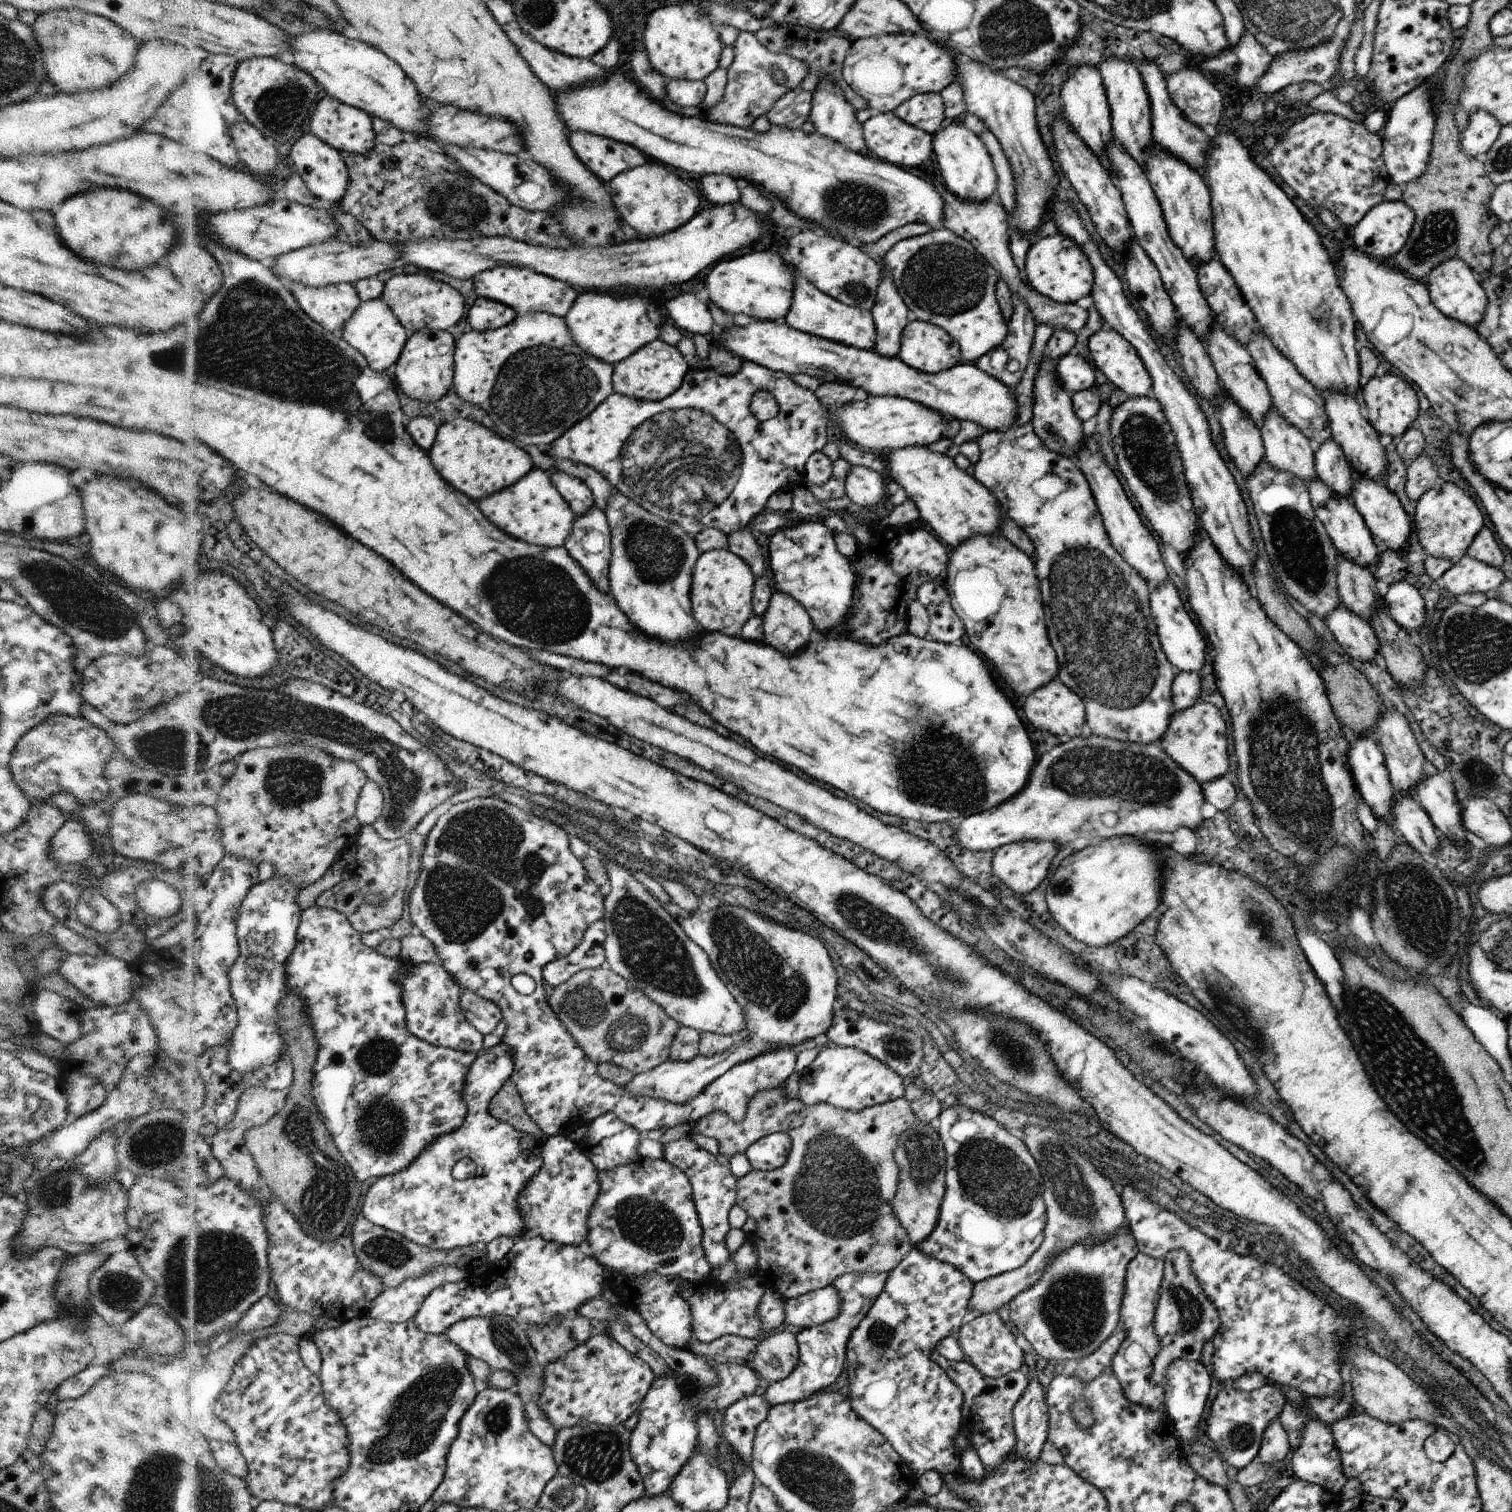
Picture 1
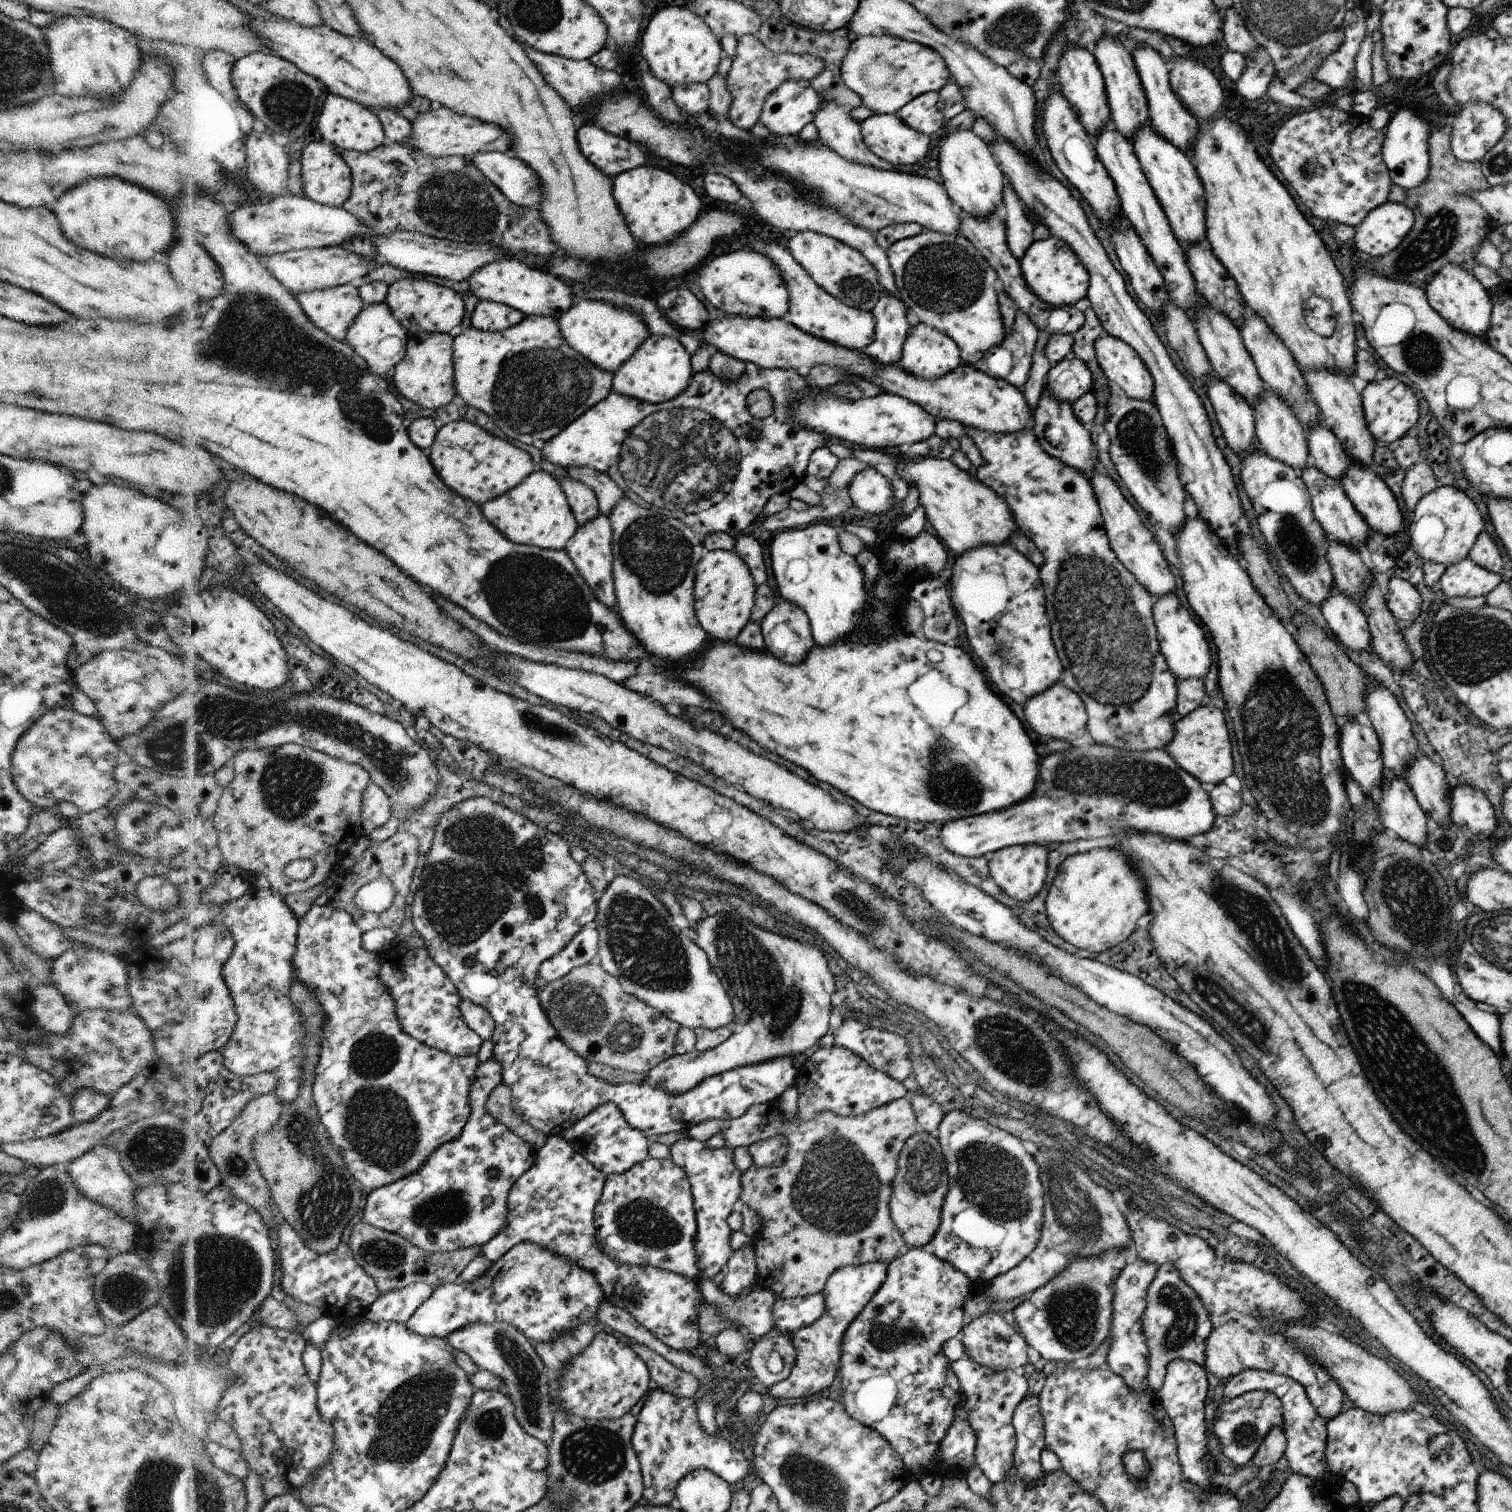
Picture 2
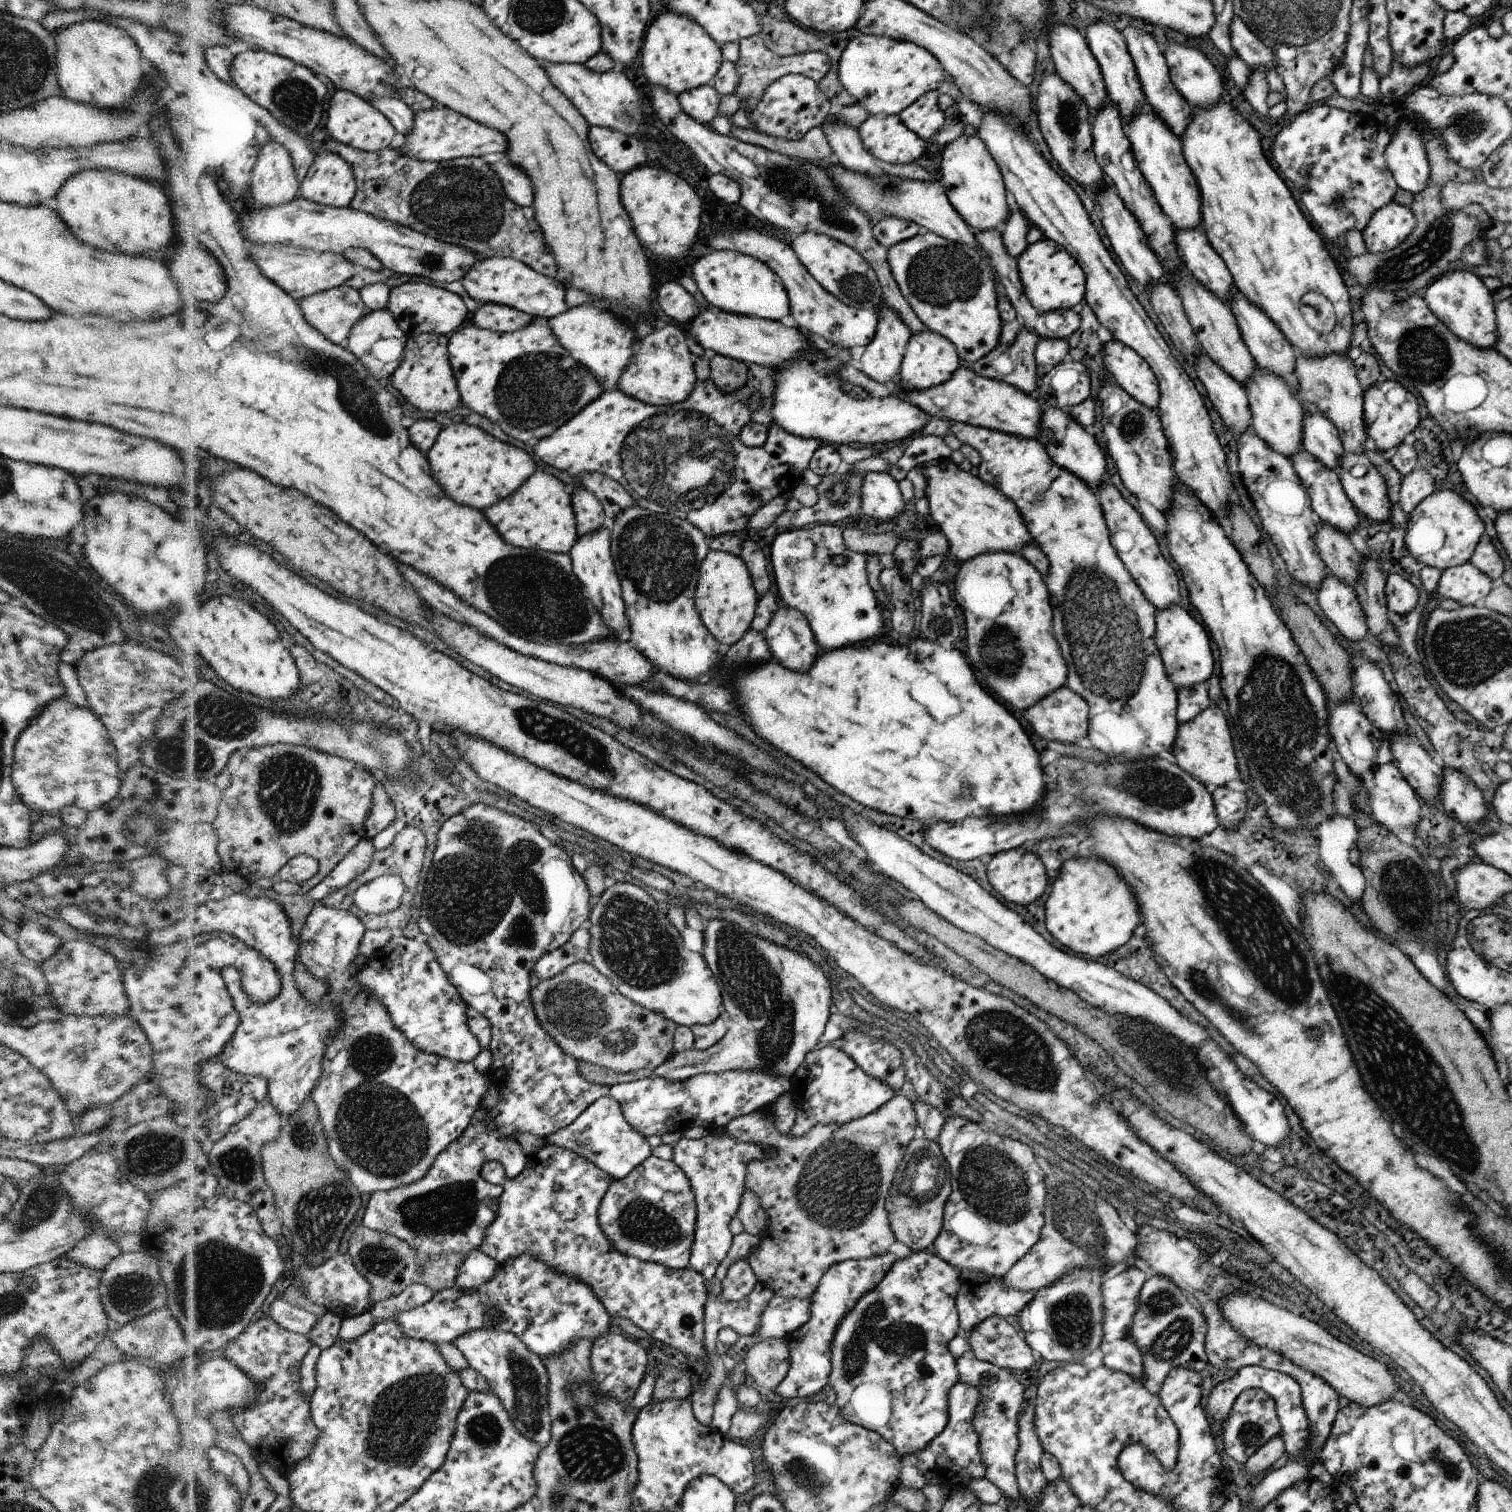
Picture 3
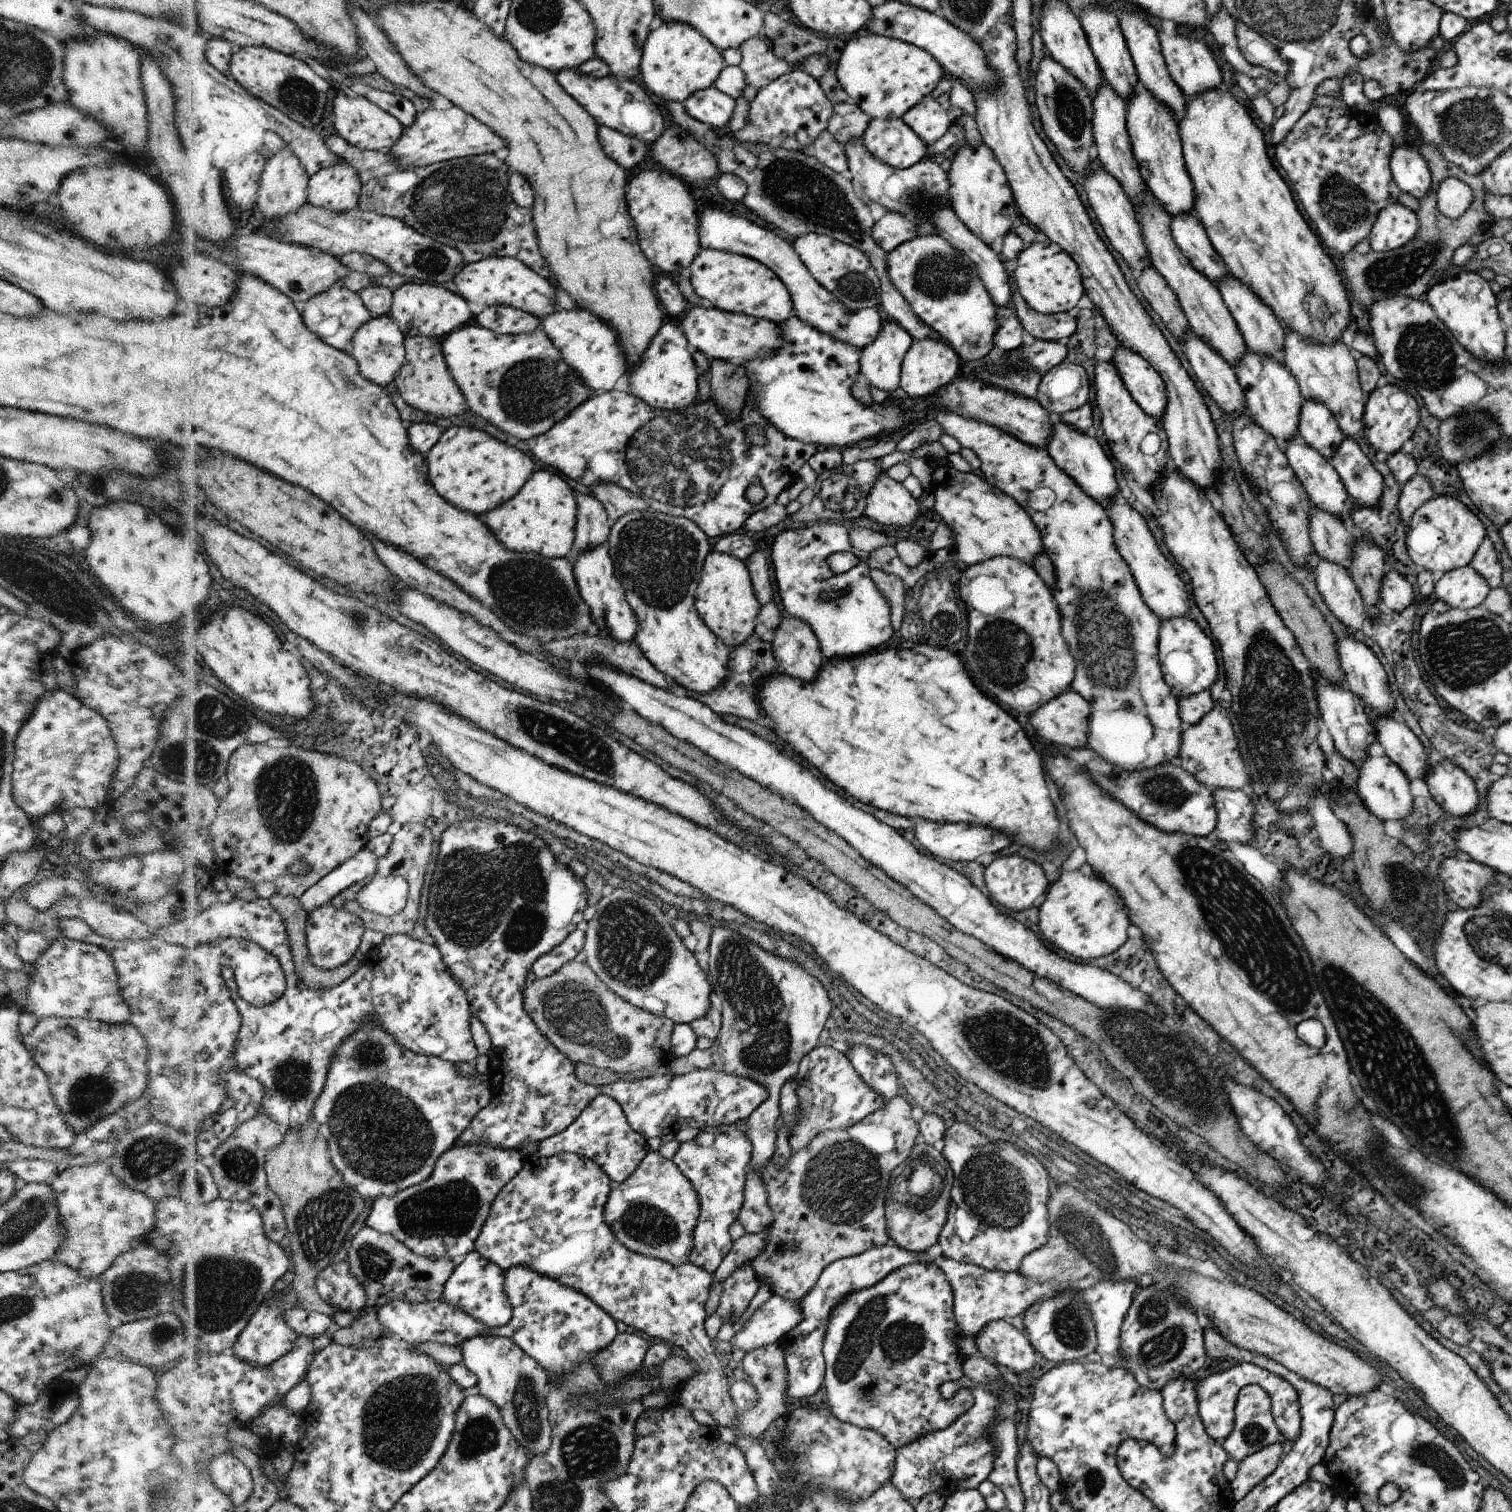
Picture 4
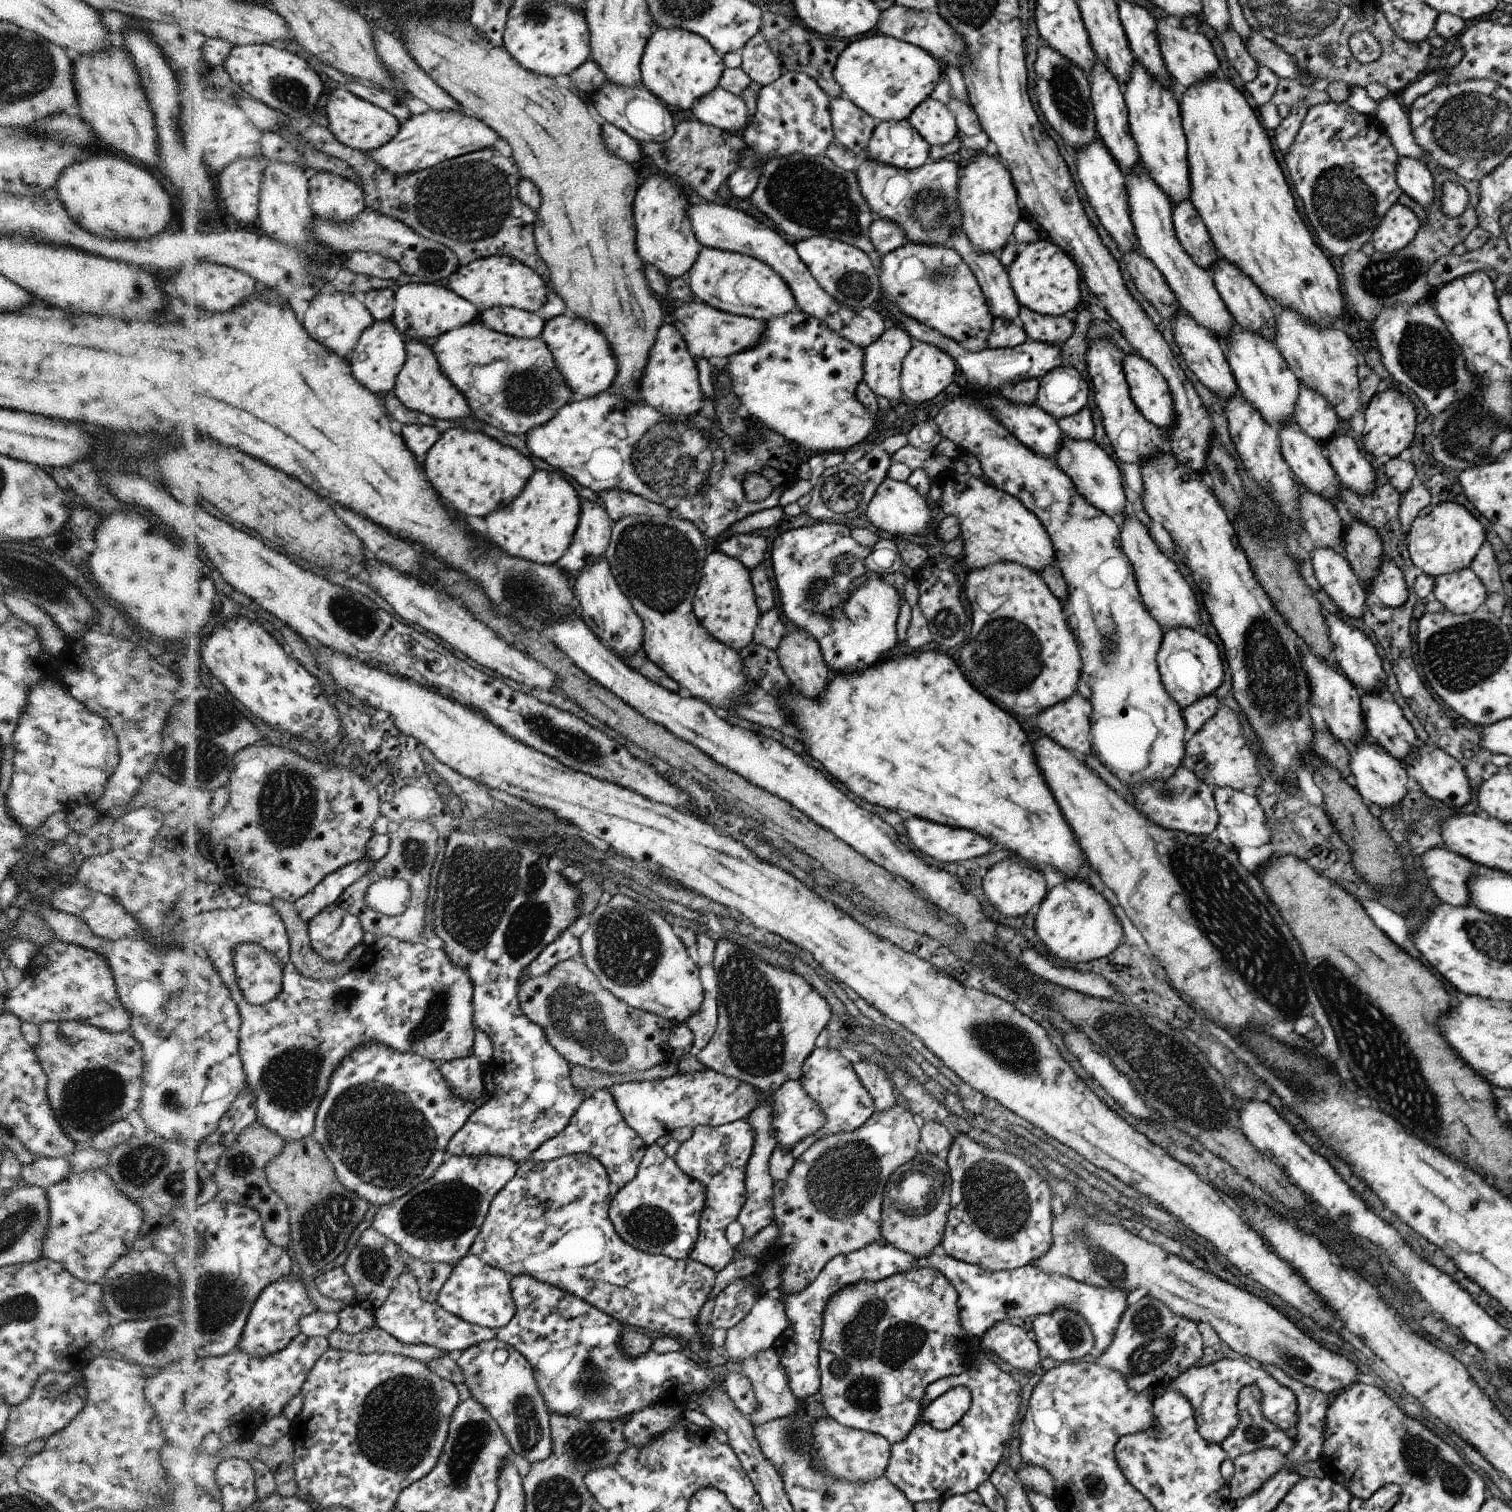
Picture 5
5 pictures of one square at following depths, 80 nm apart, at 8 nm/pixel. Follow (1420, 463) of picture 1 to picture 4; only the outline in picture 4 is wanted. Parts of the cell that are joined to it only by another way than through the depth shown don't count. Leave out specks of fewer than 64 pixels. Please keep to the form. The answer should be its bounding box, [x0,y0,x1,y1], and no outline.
[1399,473,1434,524]

